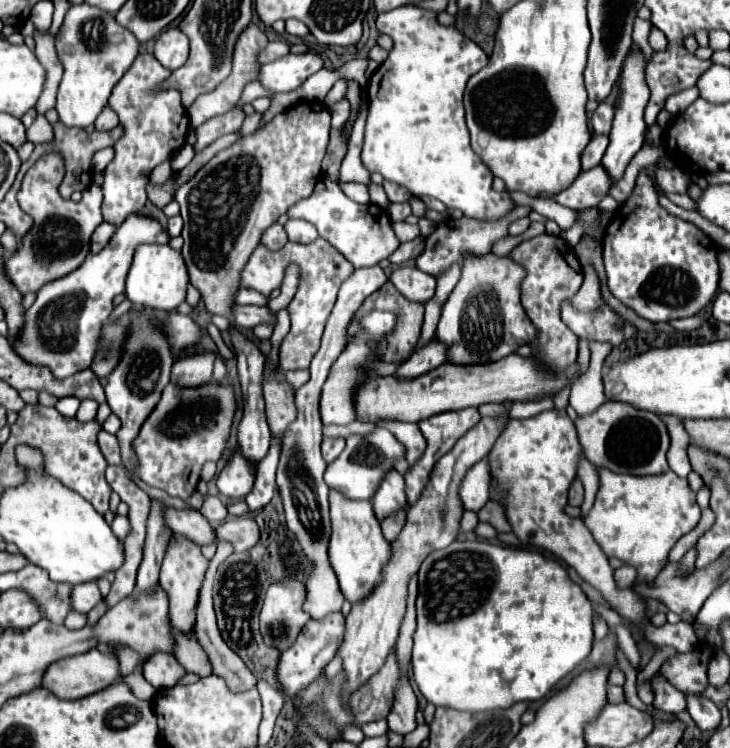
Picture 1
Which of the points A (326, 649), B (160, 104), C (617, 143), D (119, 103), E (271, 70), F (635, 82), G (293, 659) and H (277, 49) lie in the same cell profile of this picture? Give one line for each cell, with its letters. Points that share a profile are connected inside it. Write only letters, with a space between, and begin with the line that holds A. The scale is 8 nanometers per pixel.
A G
B D
C F
E
H

